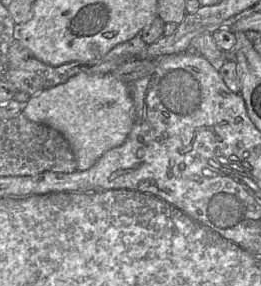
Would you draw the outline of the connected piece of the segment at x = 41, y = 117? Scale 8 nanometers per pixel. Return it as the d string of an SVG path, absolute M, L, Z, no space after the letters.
M112 73L103 75L77 74L66 82L32 95L22 113L31 121L48 125L68 141L79 171L91 168L108 150L125 142L134 123L134 101L130 84L118 80Z

